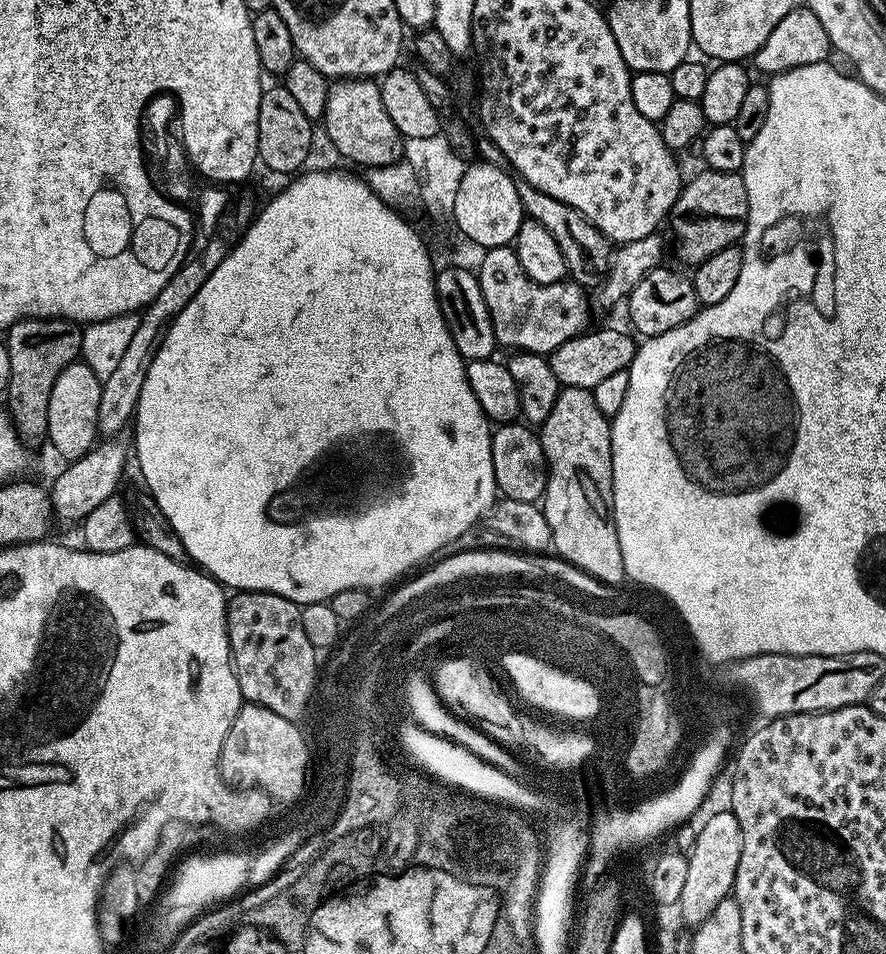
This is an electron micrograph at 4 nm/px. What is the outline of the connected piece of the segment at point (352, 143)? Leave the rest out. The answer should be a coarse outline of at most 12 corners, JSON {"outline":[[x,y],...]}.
{"outline":[[372,78],[328,85],[322,127],[365,169],[404,156]]}

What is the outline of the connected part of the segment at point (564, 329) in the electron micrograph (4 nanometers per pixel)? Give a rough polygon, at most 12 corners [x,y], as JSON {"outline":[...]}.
{"outline":[[512,246],[478,279],[501,349],[551,354],[585,327],[579,283],[539,284]]}

